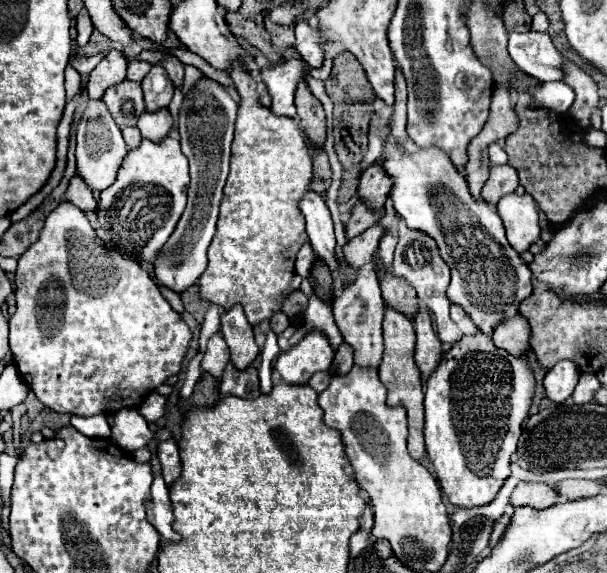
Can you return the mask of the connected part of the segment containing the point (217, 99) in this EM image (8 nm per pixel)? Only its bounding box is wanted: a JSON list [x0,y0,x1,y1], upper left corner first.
[154,76,238,292]

